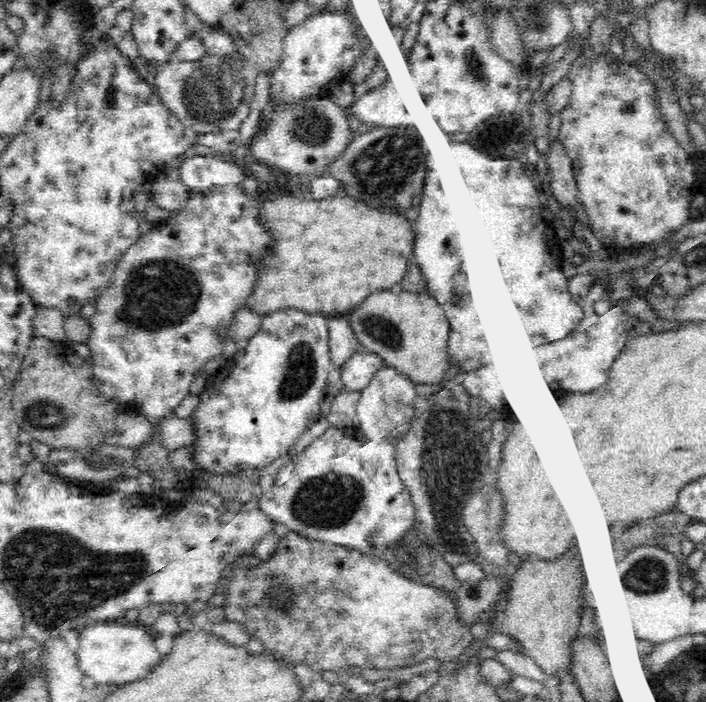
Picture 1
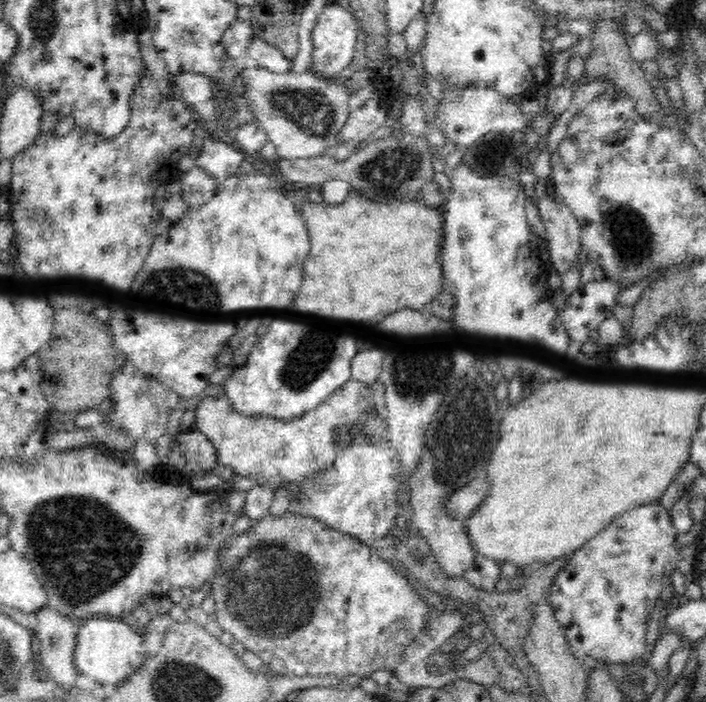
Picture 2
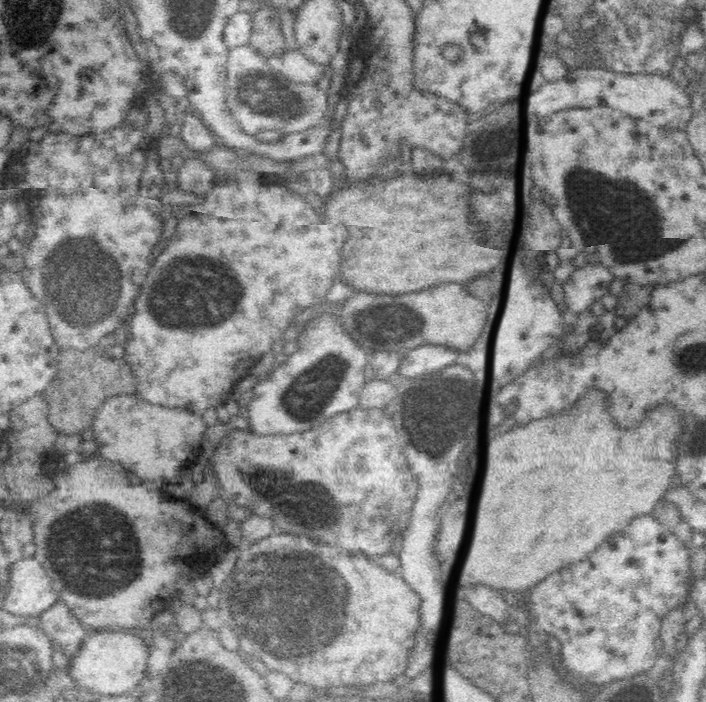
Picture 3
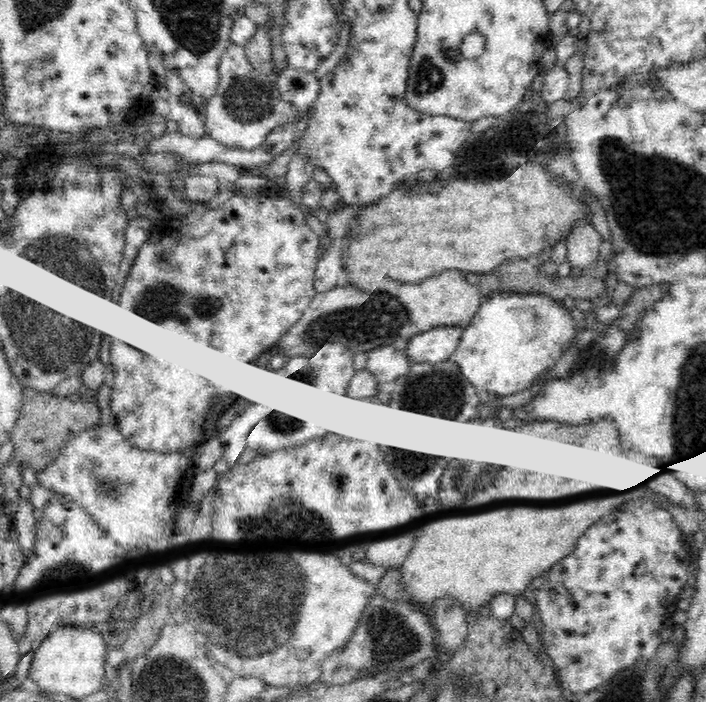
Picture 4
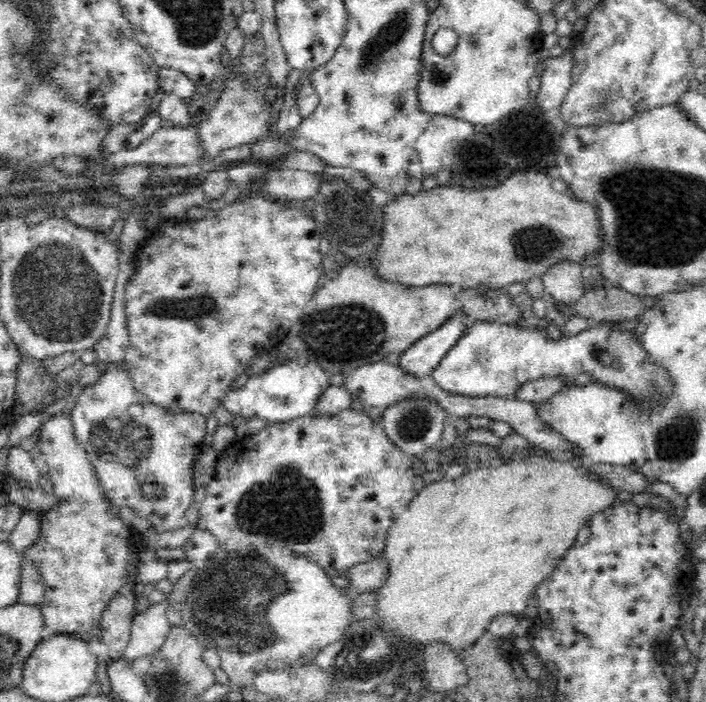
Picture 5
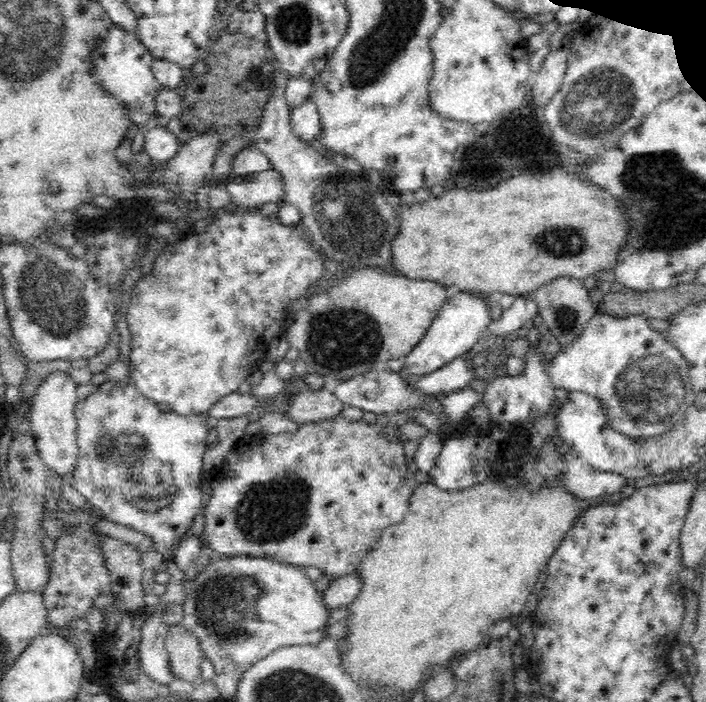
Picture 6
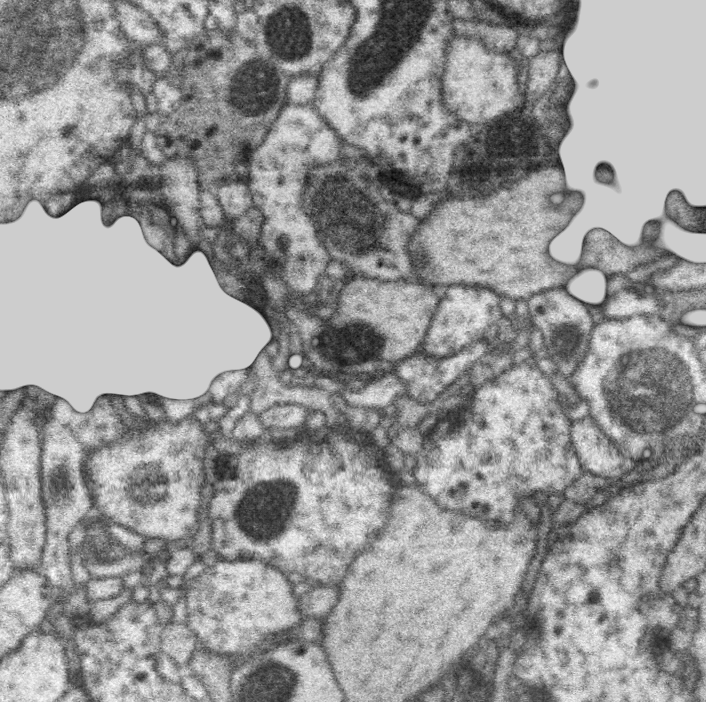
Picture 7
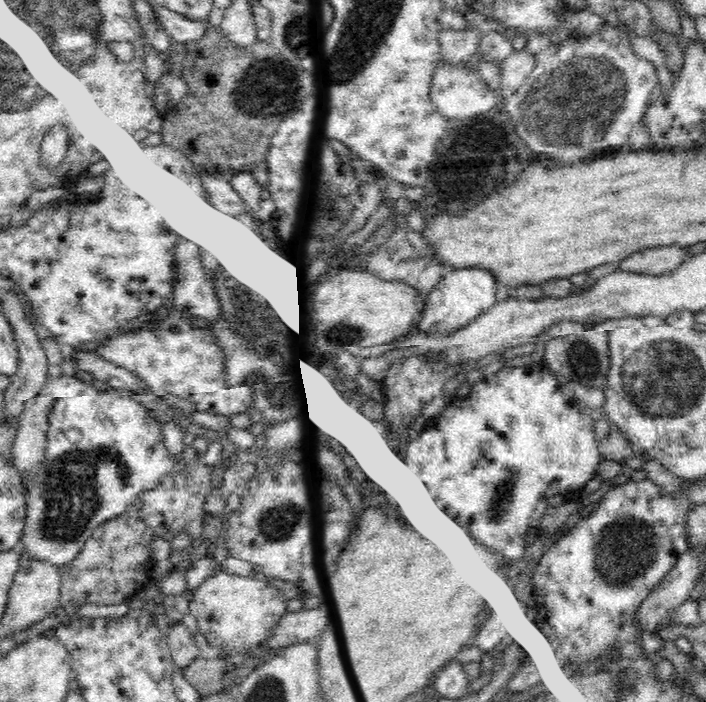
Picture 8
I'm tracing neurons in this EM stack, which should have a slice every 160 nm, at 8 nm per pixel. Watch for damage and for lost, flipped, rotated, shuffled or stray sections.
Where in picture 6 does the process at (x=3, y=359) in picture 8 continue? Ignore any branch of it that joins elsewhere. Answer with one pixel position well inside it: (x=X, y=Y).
(x=53, y=419)

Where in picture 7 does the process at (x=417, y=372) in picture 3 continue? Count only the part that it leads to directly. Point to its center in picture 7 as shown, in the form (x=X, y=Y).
(x=465, y=312)

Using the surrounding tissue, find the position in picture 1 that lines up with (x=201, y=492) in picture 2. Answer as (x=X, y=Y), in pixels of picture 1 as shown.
(x=177, y=519)

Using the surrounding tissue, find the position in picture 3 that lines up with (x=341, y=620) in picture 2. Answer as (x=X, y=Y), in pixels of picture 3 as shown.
(x=370, y=629)

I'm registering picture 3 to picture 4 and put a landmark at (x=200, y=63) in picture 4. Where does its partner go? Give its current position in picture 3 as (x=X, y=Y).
(x=196, y=62)

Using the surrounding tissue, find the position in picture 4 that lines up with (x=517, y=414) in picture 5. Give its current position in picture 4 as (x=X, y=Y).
(x=534, y=403)

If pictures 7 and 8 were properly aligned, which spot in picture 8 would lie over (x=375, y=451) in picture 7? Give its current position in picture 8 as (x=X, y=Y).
(x=347, y=462)

